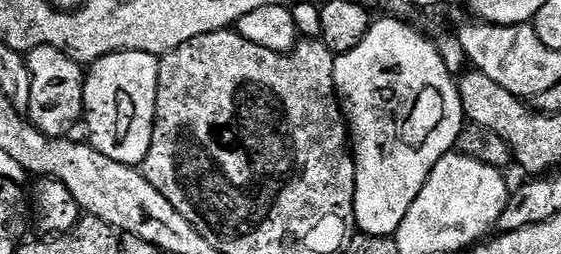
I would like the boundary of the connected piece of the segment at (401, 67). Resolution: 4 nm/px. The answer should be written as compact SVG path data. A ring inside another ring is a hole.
M394 16L386 17L381 19L380 22L379 19L372 21L365 40L361 40L361 44L357 44L357 48L353 48L353 52L340 54L335 59L335 93L339 99L344 119L349 127L349 145L355 159L354 225L358 229L360 226L363 229L360 231L368 238L390 238L397 232L397 228L401 228L401 220L405 220L413 200L417 200L421 188L427 183L427 177L433 172L435 165L446 154L450 154L456 149L459 133L463 131L465 125L465 115L463 113L463 105L461 104L461 96L459 95L459 87L455 84L447 86L447 81L449 81L447 65L443 57L439 55L439 50L435 46L434 41L428 35L426 38L421 31L414 30L411 24L408 24L406 21Z

